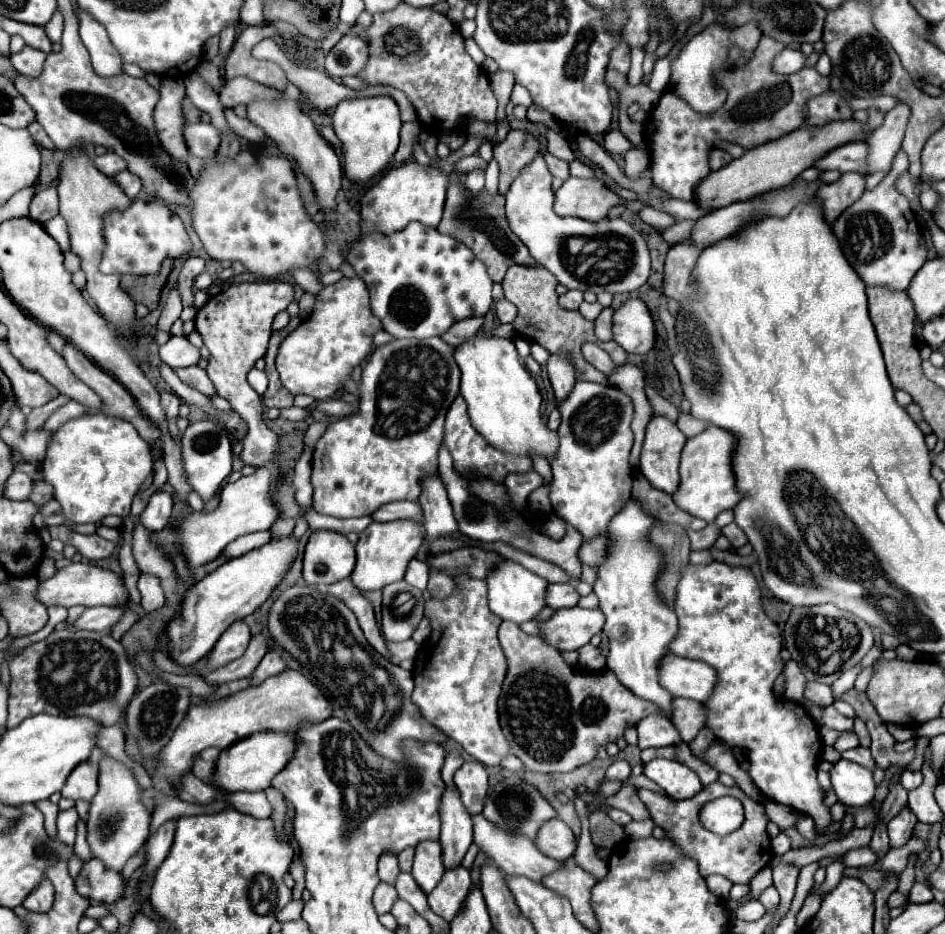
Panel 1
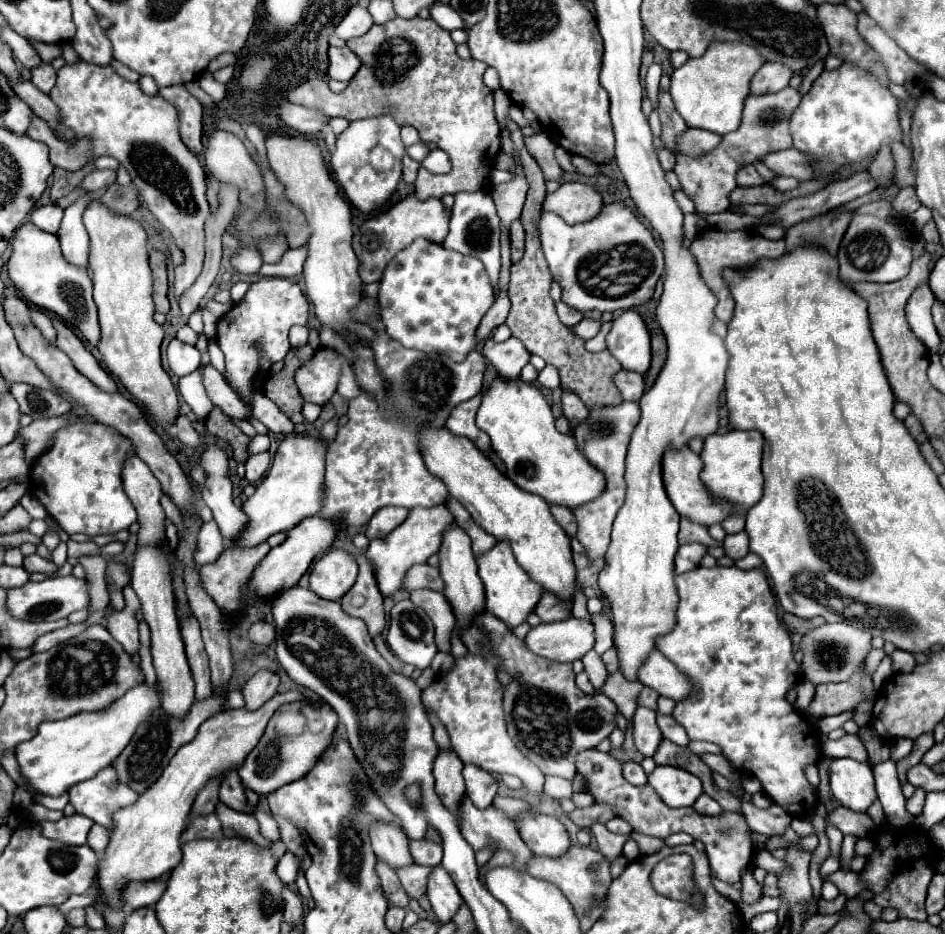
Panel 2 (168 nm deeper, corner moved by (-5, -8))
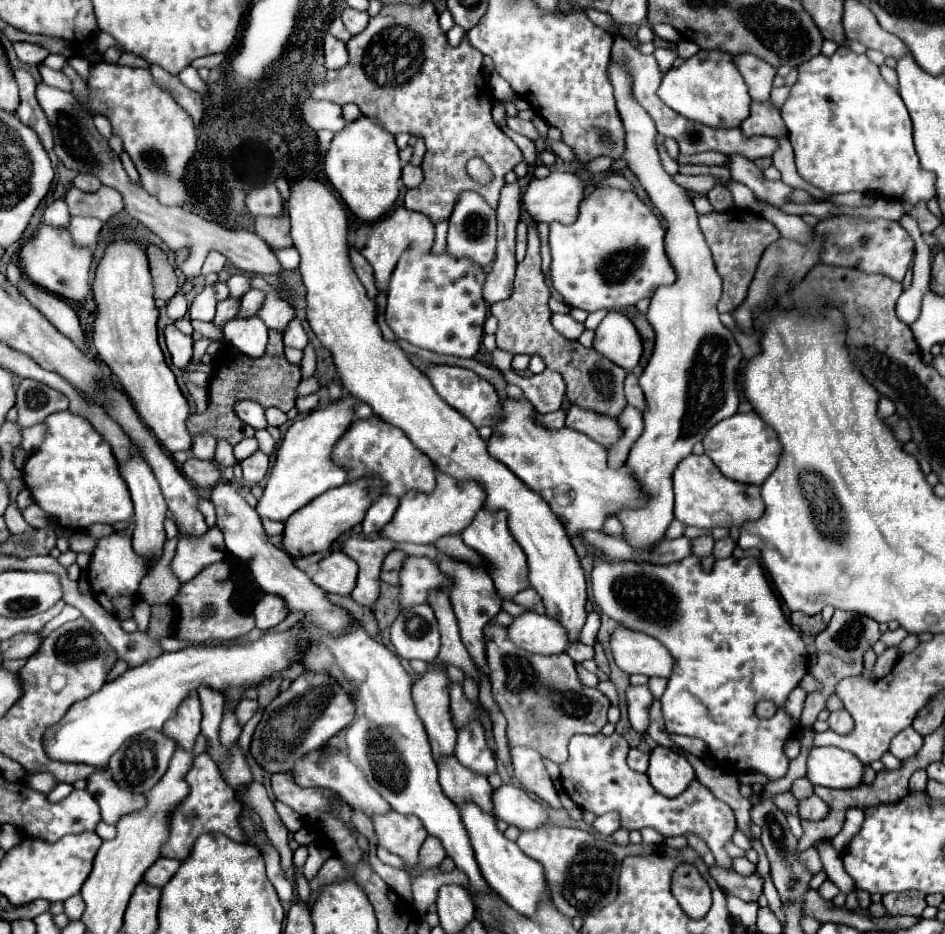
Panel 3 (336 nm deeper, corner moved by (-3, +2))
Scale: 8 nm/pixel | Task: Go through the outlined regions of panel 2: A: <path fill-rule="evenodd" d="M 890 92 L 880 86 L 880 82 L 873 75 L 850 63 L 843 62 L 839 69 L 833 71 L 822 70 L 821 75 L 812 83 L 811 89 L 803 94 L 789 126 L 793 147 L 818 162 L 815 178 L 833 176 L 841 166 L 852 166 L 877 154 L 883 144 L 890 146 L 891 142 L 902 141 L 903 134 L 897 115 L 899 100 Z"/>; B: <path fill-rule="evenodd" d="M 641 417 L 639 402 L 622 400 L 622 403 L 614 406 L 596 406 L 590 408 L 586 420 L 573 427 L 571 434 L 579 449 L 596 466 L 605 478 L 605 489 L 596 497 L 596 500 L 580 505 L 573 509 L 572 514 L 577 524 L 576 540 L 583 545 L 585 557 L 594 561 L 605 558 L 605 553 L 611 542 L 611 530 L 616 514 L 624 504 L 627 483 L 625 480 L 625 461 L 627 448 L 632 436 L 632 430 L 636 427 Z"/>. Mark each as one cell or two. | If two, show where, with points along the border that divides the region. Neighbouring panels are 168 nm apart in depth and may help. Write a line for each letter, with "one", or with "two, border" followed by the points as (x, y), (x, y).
A: one
B: one

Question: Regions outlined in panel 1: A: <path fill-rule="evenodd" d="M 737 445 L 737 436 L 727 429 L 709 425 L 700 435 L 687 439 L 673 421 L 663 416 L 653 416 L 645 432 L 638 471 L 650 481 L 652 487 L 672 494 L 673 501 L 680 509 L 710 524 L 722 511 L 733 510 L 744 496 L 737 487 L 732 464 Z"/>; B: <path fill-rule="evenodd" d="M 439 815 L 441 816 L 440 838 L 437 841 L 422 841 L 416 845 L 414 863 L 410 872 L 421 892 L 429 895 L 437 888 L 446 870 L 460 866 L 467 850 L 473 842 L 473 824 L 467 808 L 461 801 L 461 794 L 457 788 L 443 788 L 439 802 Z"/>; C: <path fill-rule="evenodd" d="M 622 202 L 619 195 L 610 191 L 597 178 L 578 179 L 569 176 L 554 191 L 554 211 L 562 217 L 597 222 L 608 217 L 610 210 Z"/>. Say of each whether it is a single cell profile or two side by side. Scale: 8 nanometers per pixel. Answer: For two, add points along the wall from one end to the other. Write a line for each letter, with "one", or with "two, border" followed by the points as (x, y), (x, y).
A: two, border (688, 439), (684, 444), (679, 459), (679, 484), (672, 494)
B: two, border (439, 842), (442, 861), (446, 869)
C: one

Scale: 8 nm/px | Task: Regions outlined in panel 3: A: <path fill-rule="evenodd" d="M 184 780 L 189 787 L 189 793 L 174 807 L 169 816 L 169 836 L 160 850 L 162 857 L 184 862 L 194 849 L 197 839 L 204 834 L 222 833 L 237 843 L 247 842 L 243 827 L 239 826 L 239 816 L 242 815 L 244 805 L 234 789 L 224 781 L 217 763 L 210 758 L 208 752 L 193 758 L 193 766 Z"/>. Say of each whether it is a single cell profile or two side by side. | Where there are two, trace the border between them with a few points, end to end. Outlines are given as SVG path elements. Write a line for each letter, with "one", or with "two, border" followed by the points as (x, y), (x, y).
A: one

